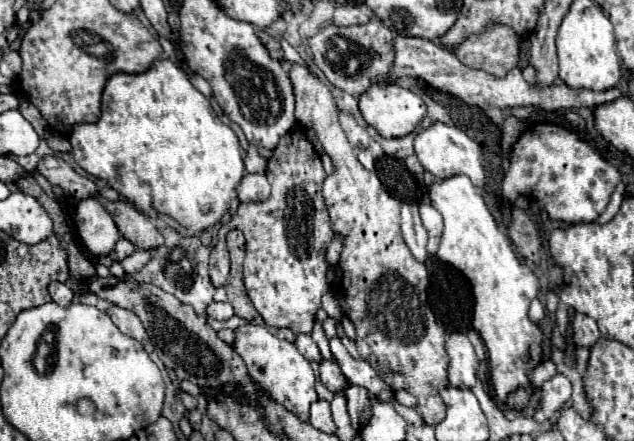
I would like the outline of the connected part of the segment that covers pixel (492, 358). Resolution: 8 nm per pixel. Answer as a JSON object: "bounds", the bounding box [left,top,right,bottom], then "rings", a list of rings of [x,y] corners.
{"bounds":[430,176,542,404],"rings":[[[452,176],[438,180],[430,188],[430,200],[444,218],[444,234],[438,248],[438,258],[458,268],[472,284],[472,326],[488,350],[490,384],[496,402],[504,404],[506,398],[518,388],[532,392],[534,386],[530,384],[530,372],[542,362],[542,330],[528,318],[530,302],[538,296],[540,288],[536,274],[524,262],[520,262],[530,260],[516,250],[512,238],[498,230],[496,220],[470,178]]]}

